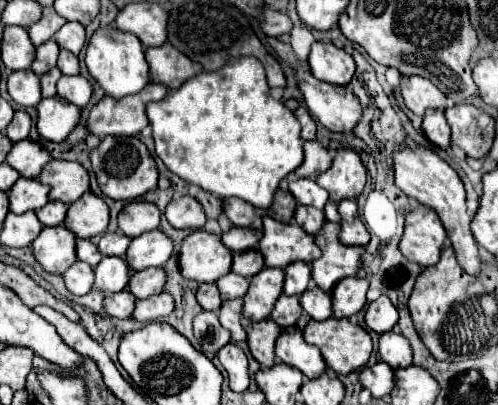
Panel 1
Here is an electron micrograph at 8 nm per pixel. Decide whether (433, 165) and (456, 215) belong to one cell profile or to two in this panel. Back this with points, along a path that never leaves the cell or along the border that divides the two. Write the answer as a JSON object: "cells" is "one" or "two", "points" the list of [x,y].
{"cells":"one","points":[[440,188],[450,199]]}

